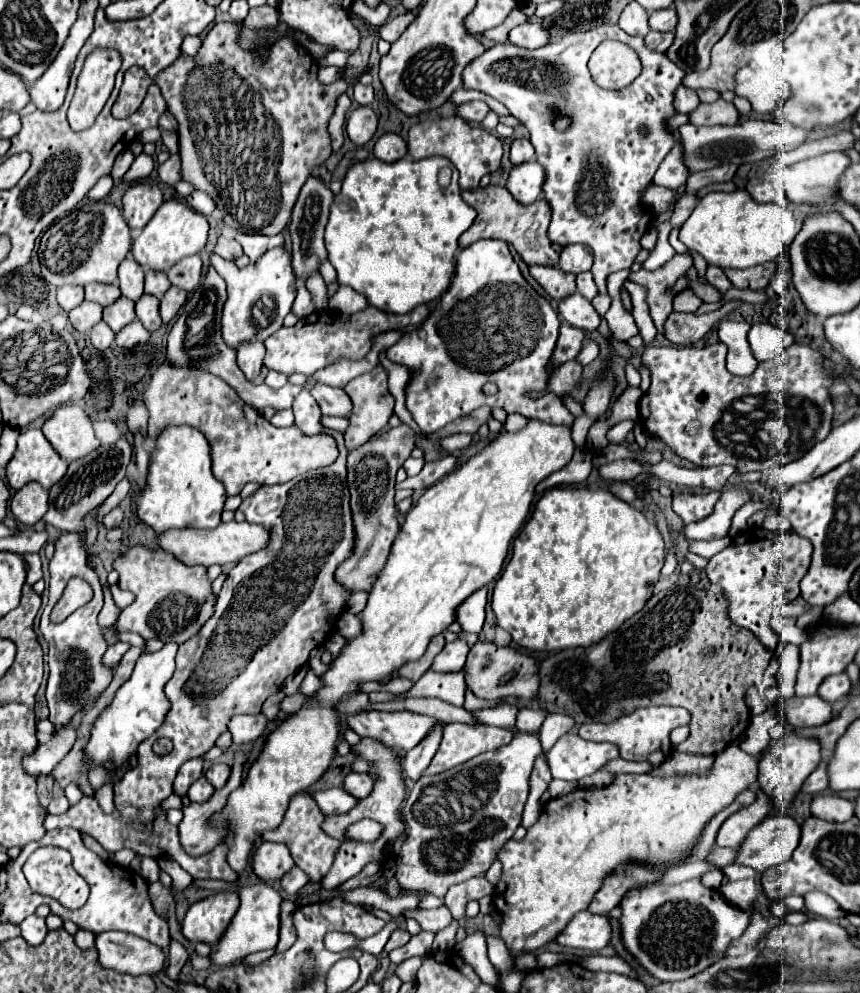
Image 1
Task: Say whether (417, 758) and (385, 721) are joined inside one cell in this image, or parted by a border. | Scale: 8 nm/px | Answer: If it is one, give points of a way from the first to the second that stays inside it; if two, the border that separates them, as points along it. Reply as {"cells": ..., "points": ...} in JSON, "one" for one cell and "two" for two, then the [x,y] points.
{"cells":"two","points":[[404,753],[407,753],[409,750],[412,750],[413,748],[416,748],[430,733],[432,733],[434,727],[440,725]]}

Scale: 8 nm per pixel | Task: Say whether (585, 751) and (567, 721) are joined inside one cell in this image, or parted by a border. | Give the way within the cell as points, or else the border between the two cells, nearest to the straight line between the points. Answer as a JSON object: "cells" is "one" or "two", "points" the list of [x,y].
{"cells":"two","points":[[546,753],[549,752],[549,750],[555,745],[555,742],[561,736],[563,736],[563,734],[566,734],[567,732],[571,731]]}

